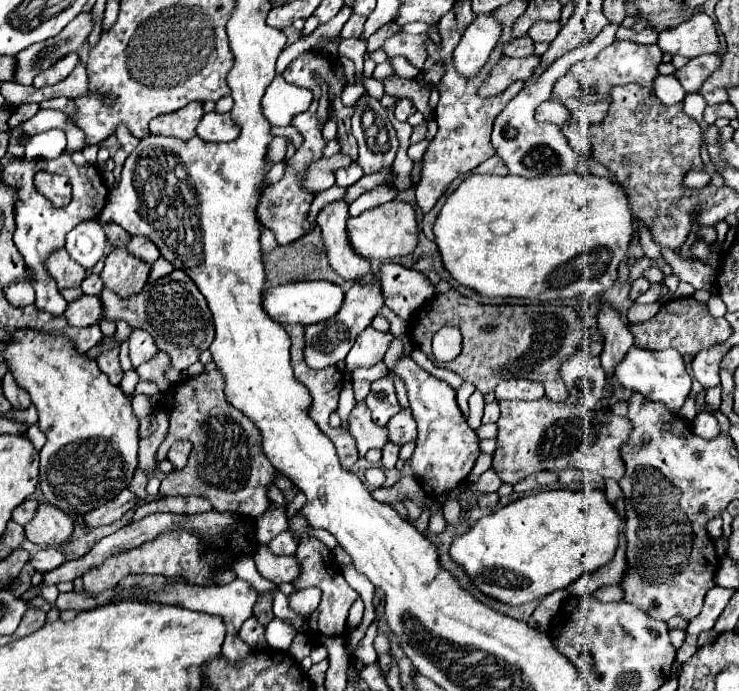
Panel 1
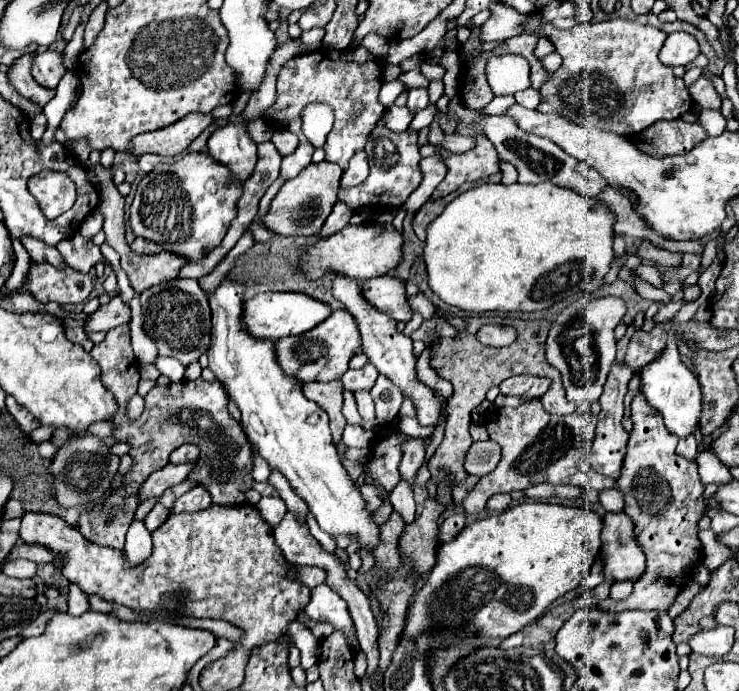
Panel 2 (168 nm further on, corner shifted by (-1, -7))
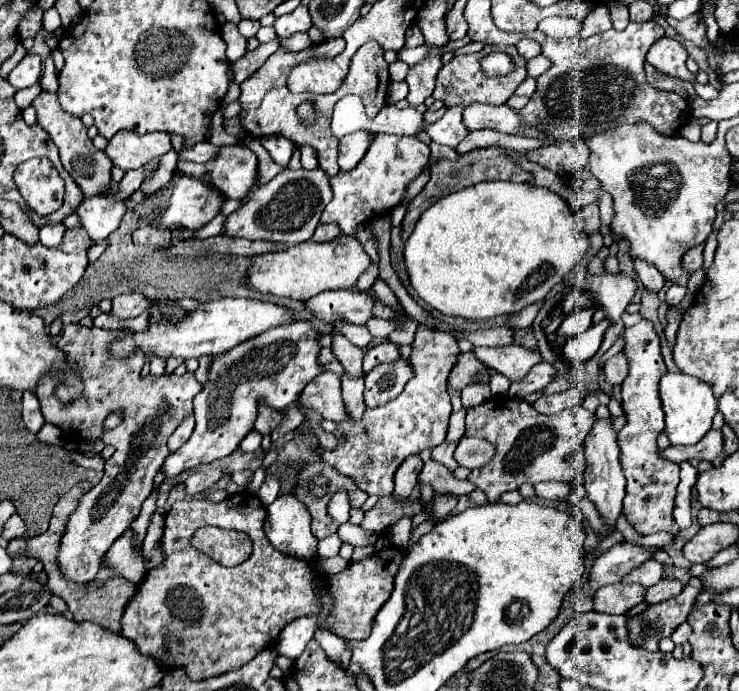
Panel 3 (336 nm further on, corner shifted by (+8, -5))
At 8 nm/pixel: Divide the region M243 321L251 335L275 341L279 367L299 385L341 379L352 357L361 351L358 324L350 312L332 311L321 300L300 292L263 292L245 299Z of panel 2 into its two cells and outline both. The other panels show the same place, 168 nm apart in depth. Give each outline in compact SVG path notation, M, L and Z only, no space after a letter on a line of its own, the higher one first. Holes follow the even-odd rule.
M263 292L245 299L243 321L251 335L276 341L285 336L308 332L326 320L331 311L332 308L326 303L300 292Z
M345 309L333 310L321 324L302 334L285 336L275 341L275 355L279 367L299 385L311 381L331 382L341 379L352 357L361 351L361 337L354 316Z

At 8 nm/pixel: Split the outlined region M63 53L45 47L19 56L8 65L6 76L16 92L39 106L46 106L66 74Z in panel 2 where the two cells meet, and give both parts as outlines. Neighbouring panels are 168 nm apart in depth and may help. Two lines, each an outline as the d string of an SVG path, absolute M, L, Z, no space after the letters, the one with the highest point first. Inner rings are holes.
M37 47L37 50L19 56L19 59L8 65L8 72L5 73L8 80L10 80L10 84L20 96L28 98L28 100L32 100L32 102L42 107L46 106L48 101L52 99L55 90L49 90L36 83L31 75L31 70L35 56L45 51L45 49L45 47Z
M46 48L45 51L35 56L31 75L40 86L55 90L66 72L67 68L64 66L63 53Z

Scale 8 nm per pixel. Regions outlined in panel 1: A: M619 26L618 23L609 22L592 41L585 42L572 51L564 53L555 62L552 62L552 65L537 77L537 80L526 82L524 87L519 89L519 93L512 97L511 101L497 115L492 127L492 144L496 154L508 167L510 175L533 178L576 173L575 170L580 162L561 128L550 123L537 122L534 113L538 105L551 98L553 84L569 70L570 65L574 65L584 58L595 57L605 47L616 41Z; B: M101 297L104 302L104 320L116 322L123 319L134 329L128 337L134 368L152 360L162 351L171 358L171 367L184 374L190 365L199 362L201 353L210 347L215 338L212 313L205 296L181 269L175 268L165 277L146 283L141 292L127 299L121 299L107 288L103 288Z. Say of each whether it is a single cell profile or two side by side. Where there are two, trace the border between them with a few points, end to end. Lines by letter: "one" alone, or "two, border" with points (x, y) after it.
A: one
B: two, border (134, 330), (144, 330), (160, 350)

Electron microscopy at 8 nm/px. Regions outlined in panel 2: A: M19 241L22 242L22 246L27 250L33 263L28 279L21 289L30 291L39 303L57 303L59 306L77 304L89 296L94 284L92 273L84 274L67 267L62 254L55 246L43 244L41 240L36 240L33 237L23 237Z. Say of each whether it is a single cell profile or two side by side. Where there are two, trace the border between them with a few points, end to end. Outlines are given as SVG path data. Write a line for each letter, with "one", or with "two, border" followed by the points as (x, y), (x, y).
A: two, border (33, 263), (46, 262), (55, 267), (67, 267)

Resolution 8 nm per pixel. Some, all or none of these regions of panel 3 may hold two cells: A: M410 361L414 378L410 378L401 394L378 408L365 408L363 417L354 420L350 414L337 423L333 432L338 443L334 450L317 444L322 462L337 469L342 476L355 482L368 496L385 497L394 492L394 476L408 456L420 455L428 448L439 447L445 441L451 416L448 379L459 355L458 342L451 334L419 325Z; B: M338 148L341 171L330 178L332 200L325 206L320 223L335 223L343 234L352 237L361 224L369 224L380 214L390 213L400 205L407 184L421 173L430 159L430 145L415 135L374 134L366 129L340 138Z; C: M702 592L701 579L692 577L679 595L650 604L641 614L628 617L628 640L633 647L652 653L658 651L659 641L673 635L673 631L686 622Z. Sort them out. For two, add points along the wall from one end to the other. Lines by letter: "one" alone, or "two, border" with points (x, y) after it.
A: one
B: two, border (376, 134), (360, 160), (348, 171), (340, 171)
C: one

